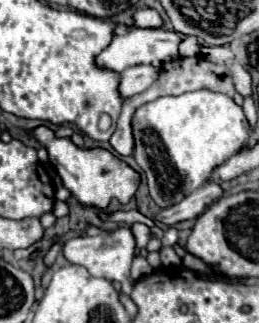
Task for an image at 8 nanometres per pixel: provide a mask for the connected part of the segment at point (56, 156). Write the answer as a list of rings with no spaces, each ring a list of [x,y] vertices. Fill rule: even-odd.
[[[45,126],[37,128],[33,134],[41,142],[41,146],[47,148],[49,162],[55,166],[55,170],[61,176],[65,188],[81,204],[89,204],[89,206],[95,206],[99,210],[105,210],[109,200],[117,198],[119,202],[125,204],[137,192],[139,174],[133,168],[129,168],[115,154],[111,154],[107,150],[83,150],[83,148],[77,148],[69,138],[55,138],[55,134],[49,128],[45,128]]]

